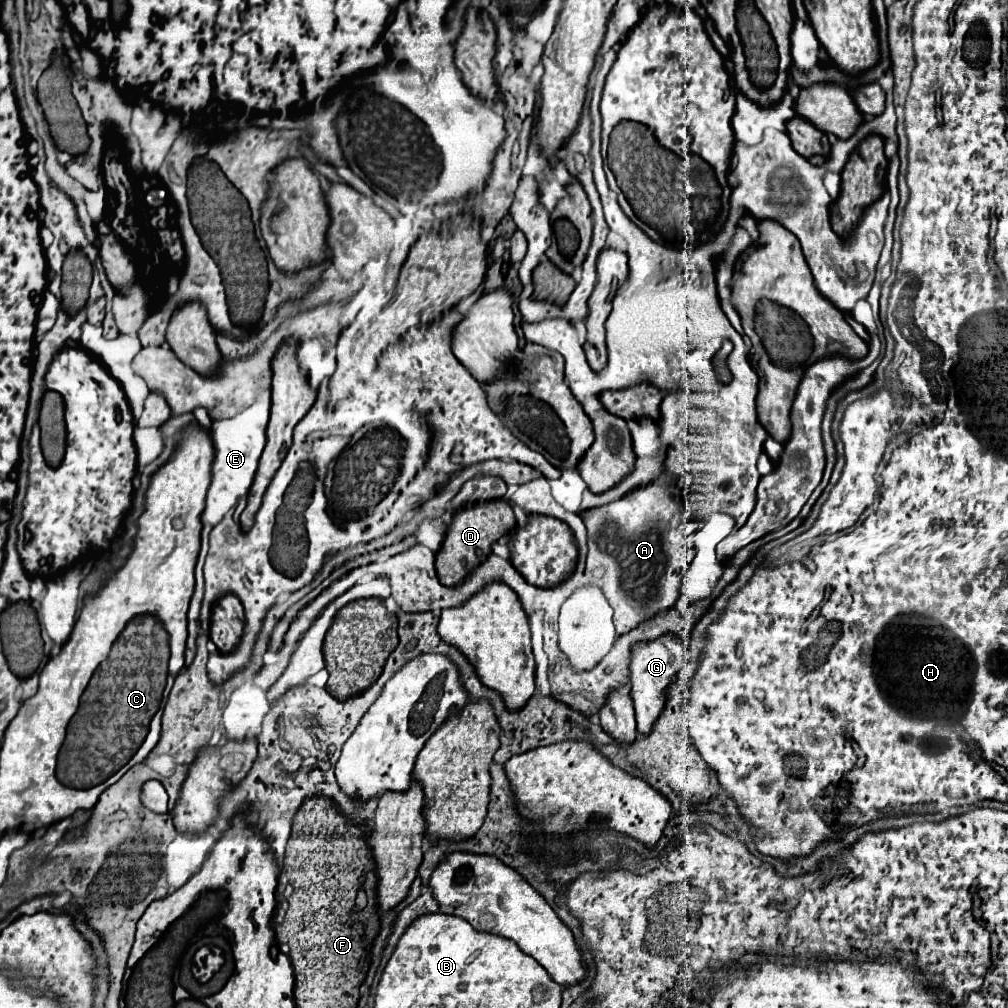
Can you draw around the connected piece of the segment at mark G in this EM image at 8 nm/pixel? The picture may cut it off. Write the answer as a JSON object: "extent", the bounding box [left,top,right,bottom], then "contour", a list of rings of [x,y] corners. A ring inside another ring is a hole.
{"extent":[631,636,683,736],"contour":[[[663,636],[655,642],[647,644],[635,644],[631,654],[631,698],[637,718],[637,732],[647,736],[651,732],[651,724],[661,716],[665,702],[667,702],[667,688],[679,678],[681,666],[683,666],[683,644],[677,636]]]}

